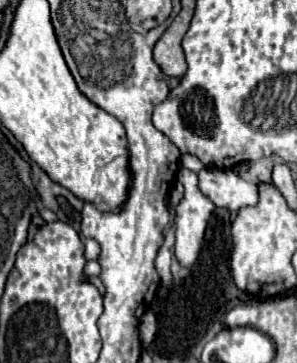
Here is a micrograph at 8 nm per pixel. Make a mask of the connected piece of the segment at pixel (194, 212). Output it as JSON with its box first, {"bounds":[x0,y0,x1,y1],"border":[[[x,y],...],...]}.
{"bounds":[174,167,214,268],"border":[[[182,167],[177,179],[181,184],[184,180],[185,192],[174,216],[174,226],[176,226],[174,254],[180,266],[190,268],[198,260],[198,252],[204,240],[210,214],[214,212],[214,204],[200,194],[196,173]]]}

